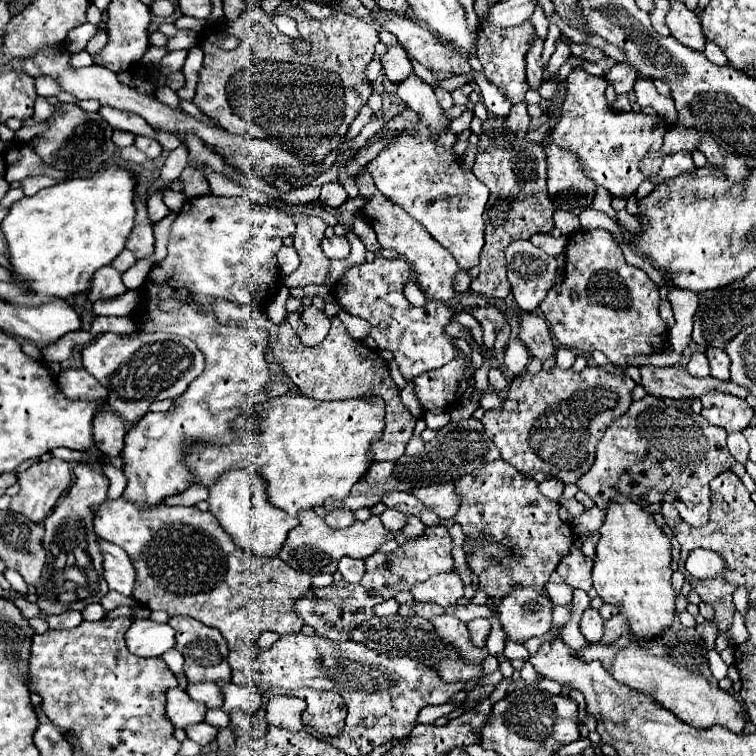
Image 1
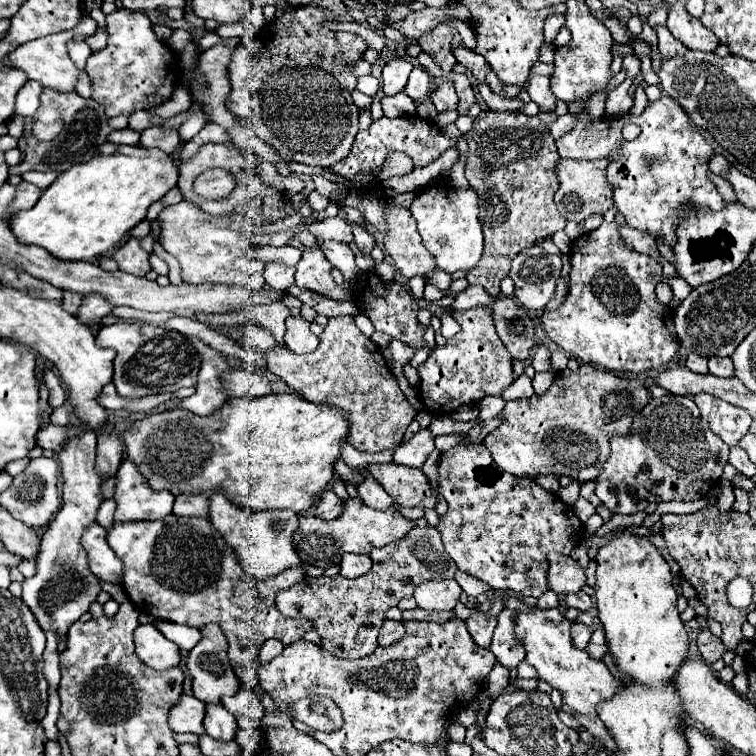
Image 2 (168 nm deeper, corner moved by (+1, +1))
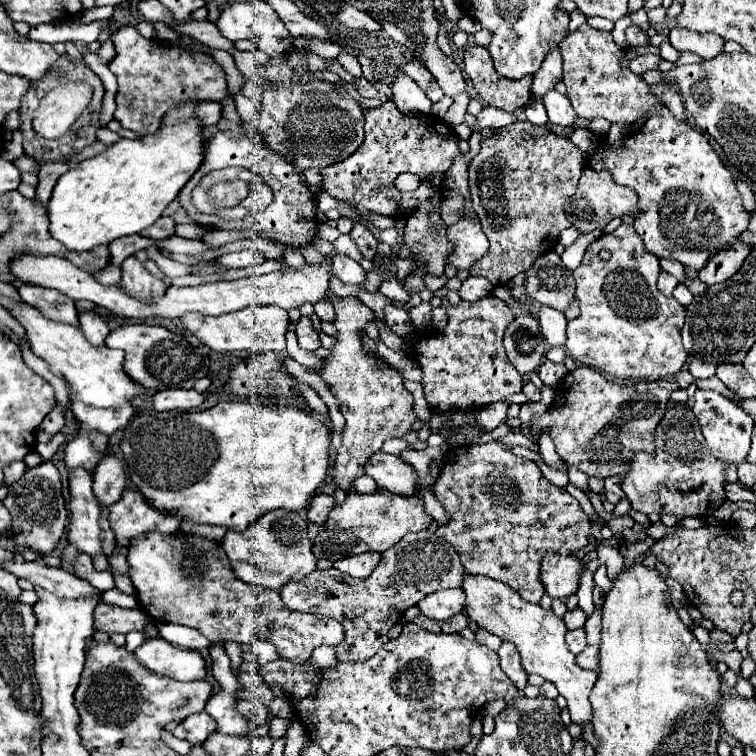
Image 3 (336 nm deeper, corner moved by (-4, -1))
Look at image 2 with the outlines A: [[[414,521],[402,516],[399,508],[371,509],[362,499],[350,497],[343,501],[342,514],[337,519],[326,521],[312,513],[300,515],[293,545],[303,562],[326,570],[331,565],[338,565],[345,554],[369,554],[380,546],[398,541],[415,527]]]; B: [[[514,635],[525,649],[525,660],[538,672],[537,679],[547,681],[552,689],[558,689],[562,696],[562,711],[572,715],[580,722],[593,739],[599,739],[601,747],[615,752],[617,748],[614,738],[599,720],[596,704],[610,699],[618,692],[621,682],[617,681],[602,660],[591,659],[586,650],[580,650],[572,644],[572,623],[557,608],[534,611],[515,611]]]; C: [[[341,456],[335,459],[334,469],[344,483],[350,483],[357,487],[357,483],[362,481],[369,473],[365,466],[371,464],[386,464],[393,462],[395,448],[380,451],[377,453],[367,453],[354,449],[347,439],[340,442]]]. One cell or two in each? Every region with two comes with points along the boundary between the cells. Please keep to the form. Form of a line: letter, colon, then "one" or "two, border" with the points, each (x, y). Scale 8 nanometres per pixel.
A: one
B: one
C: two, border (340, 456), (349, 466), (364, 468)

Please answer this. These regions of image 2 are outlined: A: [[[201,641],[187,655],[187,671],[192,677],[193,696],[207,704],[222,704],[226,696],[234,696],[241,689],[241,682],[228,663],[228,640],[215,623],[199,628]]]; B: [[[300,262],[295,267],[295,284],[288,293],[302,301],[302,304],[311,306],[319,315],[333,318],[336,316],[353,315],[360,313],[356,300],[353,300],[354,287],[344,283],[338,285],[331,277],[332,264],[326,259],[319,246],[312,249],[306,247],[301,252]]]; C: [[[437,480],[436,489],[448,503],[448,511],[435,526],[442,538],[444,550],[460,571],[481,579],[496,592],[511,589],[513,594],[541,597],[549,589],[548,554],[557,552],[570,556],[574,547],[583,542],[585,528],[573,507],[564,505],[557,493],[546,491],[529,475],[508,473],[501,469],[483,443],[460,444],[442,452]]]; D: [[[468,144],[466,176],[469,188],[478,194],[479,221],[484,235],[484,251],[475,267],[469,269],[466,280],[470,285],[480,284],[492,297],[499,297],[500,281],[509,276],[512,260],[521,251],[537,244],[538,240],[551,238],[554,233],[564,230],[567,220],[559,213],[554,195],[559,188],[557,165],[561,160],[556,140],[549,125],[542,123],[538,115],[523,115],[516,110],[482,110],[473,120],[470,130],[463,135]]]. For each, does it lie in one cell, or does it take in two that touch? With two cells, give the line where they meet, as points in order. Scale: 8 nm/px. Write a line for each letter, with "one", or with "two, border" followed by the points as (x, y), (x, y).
A: one
B: two, border (295, 283), (297, 286), (312, 290), (336, 301), (352, 300)
C: one
D: one

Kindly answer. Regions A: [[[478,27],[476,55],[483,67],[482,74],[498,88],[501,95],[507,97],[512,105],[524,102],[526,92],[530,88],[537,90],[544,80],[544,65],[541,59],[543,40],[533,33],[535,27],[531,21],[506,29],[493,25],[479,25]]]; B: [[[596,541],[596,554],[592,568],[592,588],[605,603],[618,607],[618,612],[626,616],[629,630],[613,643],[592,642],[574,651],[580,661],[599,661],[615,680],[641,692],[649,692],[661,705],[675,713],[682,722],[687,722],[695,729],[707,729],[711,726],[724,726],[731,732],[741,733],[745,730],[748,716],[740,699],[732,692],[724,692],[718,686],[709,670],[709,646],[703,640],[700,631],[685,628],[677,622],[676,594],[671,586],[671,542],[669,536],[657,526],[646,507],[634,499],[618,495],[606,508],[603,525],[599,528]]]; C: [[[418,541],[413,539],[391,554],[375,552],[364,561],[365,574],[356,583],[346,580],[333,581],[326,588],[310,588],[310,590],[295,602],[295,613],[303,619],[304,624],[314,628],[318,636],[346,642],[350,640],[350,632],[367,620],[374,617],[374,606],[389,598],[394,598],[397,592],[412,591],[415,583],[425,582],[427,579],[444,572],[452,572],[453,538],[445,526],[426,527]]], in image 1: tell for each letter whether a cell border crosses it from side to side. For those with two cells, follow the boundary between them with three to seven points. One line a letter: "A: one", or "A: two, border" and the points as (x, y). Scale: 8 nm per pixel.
A: two, border (533, 33), (528, 41), (527, 51), (524, 56), (525, 81), (530, 87)
B: two, border (676, 621), (657, 635), (647, 639), (639, 639), (628, 631)
C: one

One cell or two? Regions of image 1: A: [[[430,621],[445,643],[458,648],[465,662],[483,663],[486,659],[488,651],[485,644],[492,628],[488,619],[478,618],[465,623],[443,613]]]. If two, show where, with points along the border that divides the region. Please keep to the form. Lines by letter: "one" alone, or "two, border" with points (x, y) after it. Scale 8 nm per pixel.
A: two, border (466, 623), (471, 643), (476, 647), (484, 647)

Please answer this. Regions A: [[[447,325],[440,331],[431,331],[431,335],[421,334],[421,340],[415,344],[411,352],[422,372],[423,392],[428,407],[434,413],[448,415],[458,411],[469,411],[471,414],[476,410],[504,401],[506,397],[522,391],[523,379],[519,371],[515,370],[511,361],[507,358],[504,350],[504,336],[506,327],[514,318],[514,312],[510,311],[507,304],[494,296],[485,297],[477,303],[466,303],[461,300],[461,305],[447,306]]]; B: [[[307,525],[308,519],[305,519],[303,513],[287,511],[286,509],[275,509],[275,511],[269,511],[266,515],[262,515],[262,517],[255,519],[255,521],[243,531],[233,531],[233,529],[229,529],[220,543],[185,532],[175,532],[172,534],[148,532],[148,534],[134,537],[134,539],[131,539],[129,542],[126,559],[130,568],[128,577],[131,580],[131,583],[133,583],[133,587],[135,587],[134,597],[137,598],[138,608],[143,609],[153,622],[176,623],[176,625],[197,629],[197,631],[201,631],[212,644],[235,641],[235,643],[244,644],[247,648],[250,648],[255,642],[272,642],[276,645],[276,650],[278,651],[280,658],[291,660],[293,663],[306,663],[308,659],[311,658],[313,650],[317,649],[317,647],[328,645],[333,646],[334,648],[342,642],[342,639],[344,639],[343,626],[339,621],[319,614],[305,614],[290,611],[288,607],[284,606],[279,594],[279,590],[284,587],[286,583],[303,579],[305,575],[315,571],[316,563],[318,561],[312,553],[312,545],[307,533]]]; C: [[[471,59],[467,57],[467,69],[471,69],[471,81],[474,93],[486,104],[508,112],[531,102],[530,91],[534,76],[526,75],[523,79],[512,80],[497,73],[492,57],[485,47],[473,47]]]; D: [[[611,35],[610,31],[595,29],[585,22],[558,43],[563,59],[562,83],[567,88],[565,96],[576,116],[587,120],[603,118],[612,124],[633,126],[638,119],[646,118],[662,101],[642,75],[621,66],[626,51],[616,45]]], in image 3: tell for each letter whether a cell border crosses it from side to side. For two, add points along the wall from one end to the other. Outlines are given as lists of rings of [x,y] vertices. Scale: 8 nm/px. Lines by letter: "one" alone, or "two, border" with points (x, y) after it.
A: one
B: two, border (220, 542), (236, 576), (252, 584), (278, 590)
C: one
D: one

